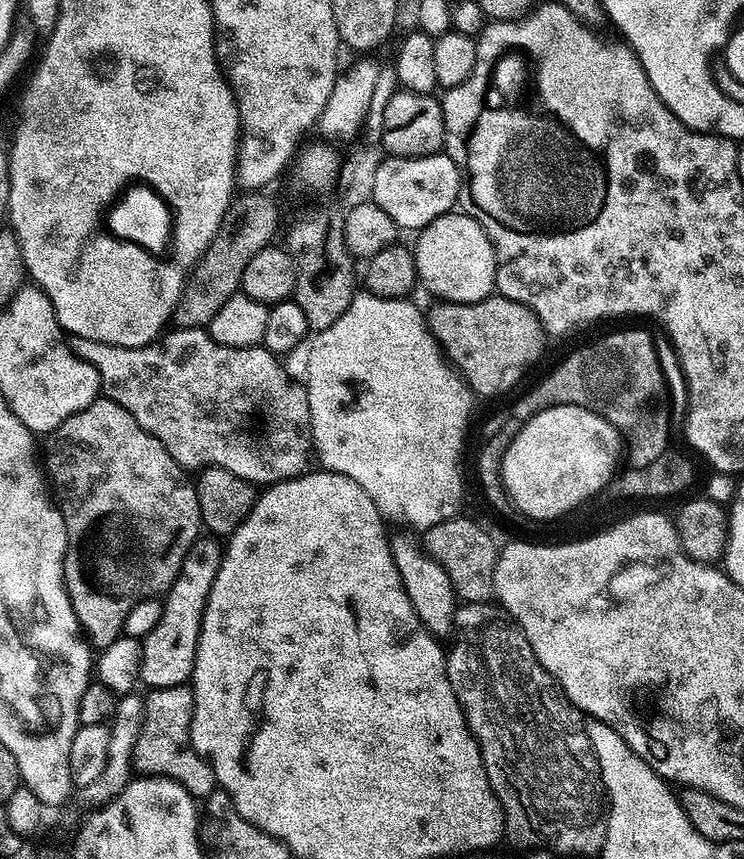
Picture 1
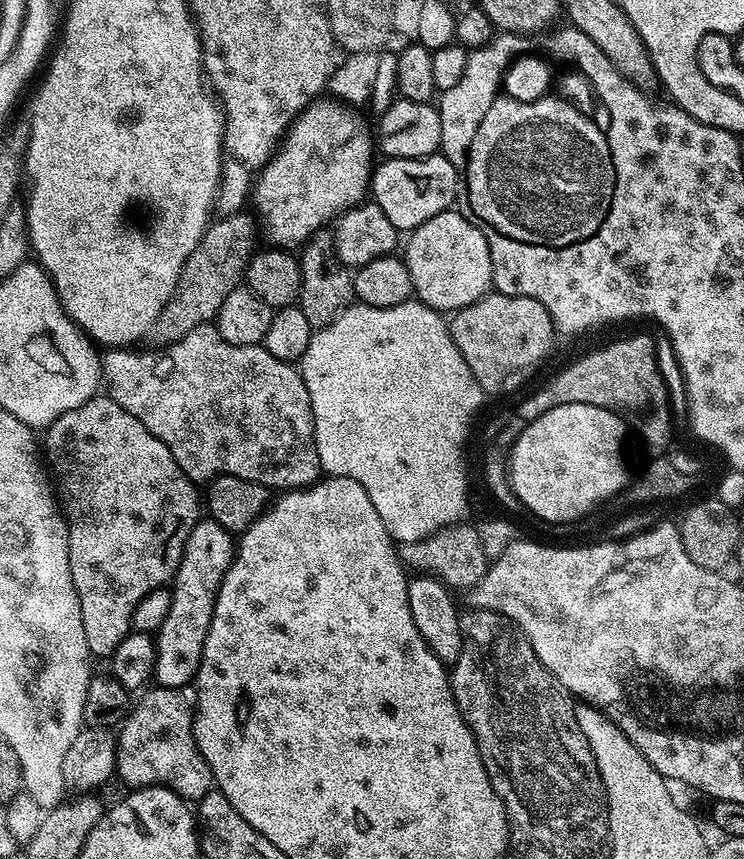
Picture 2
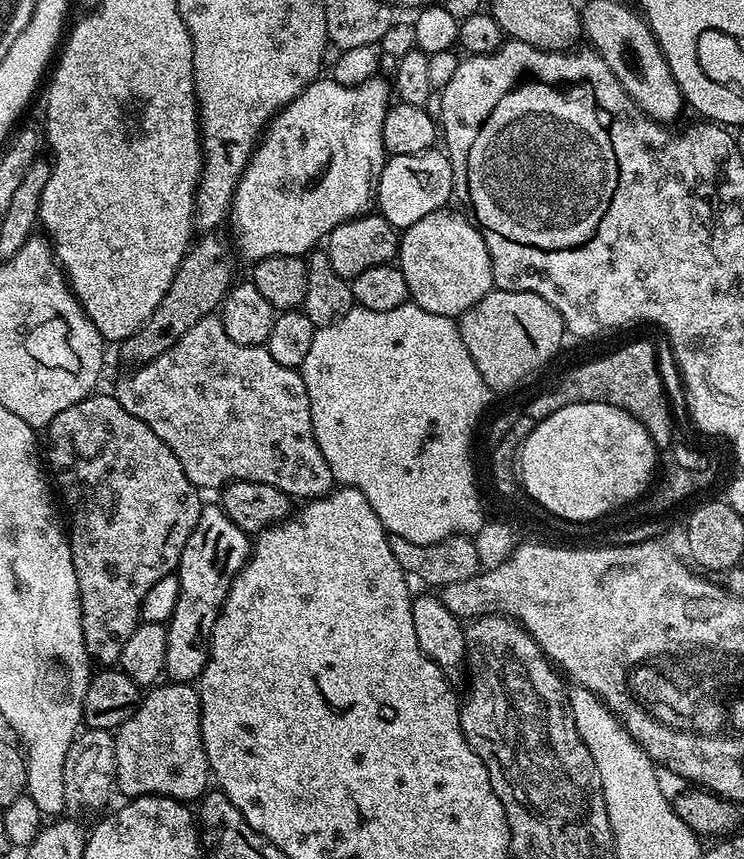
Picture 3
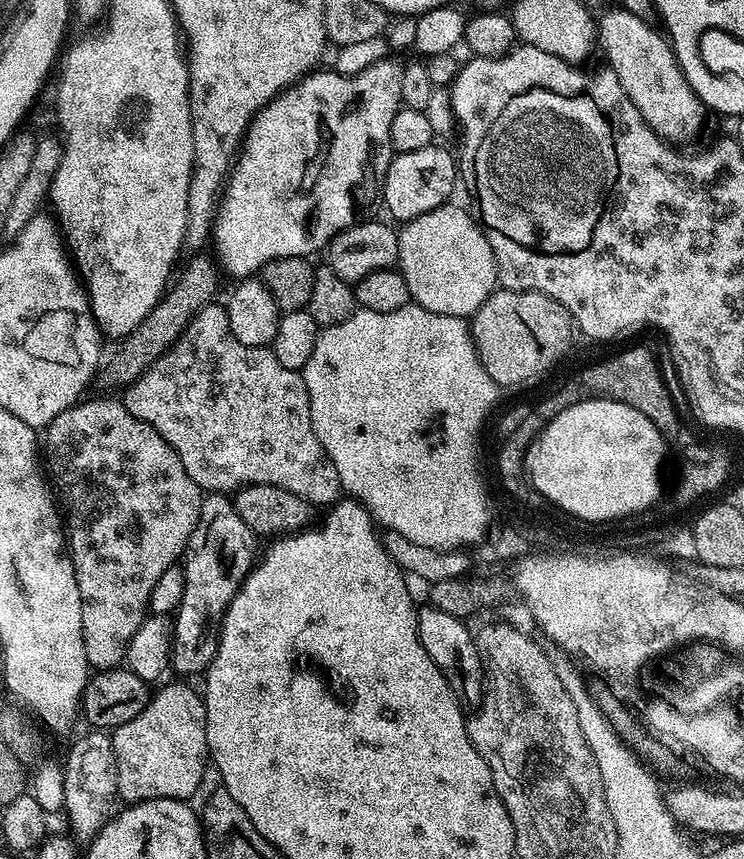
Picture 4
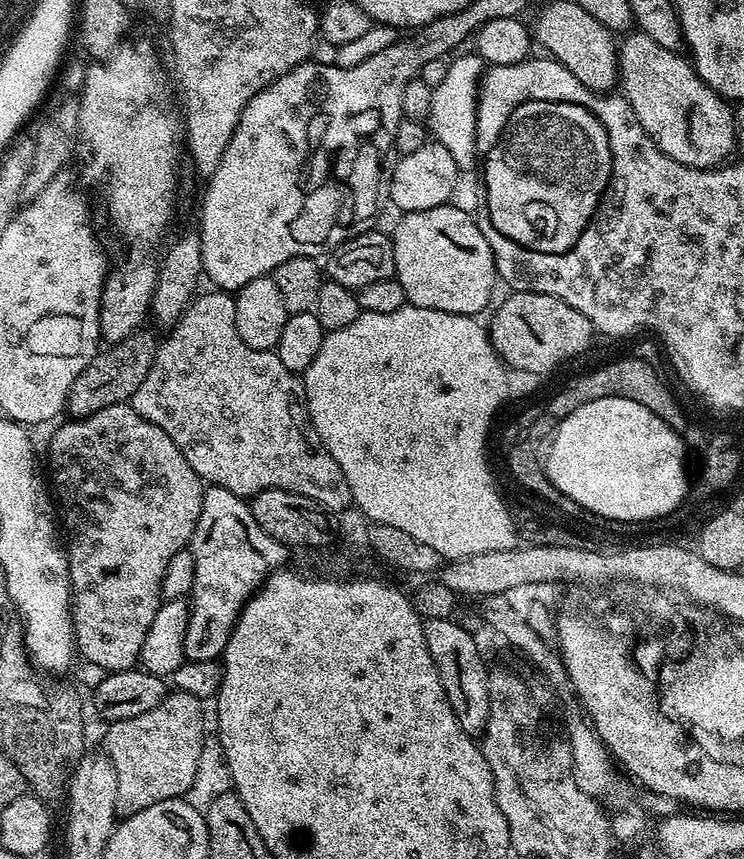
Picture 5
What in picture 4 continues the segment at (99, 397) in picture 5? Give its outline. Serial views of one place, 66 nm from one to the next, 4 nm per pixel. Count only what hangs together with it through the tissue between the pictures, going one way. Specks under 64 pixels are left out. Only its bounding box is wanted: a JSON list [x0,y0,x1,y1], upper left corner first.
[99,254,217,390]

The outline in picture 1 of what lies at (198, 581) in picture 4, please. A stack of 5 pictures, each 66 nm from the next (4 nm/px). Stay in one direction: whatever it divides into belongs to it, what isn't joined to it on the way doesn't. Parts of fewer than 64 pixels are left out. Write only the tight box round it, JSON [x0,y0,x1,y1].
[140,538,222,689]

